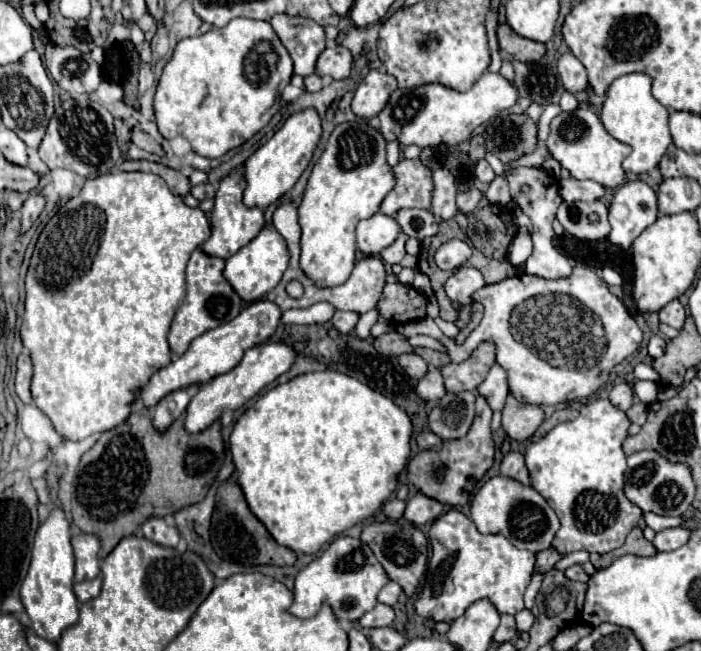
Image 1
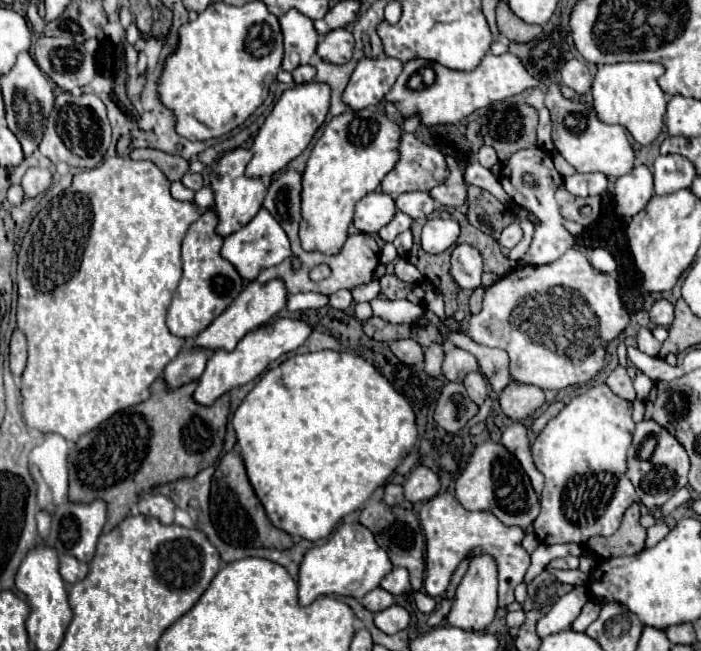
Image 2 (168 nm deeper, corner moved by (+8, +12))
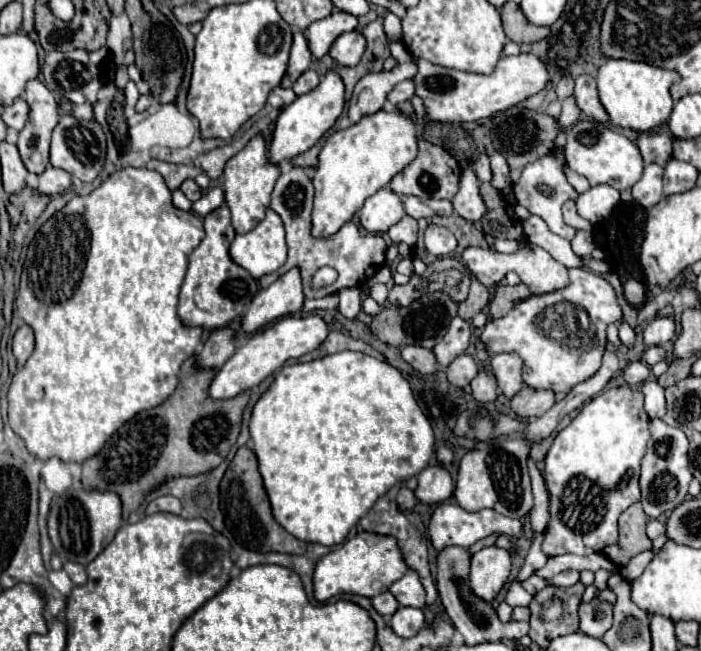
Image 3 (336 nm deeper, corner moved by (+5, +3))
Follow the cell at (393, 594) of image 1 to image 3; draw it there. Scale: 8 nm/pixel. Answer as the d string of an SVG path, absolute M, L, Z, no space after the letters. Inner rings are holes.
M408 569L406 575L398 579L388 591L402 607L424 607L424 587L418 579L418 573L412 569Z

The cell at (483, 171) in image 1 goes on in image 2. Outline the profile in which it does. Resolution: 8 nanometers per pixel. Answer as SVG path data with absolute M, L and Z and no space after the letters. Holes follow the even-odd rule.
M481 146L479 154L477 154L477 160L479 160L485 168L491 168L491 166L499 164L499 158L497 158L497 154L495 154L495 150L493 150L491 146Z

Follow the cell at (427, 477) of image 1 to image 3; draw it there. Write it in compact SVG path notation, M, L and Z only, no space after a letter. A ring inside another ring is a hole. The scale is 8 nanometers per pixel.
M484 367L476 379L472 379L470 383L472 387L472 397L478 401L478 403L492 403L498 395L496 391L496 381L492 377L492 371L490 367Z

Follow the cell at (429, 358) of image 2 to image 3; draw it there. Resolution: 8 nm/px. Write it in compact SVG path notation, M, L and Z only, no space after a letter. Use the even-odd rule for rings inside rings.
M454 317L454 321L450 321L446 335L442 337L442 341L432 349L436 355L436 361L440 367L448 367L452 363L452 359L456 359L458 355L462 355L470 343L470 325L468 321Z

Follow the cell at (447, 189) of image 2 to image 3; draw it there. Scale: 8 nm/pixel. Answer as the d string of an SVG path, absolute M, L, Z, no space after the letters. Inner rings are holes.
M470 167L462 171L460 189L452 197L452 205L454 205L454 211L466 221L480 221L482 215L486 213L484 201L480 199L480 193L478 193L478 179Z

